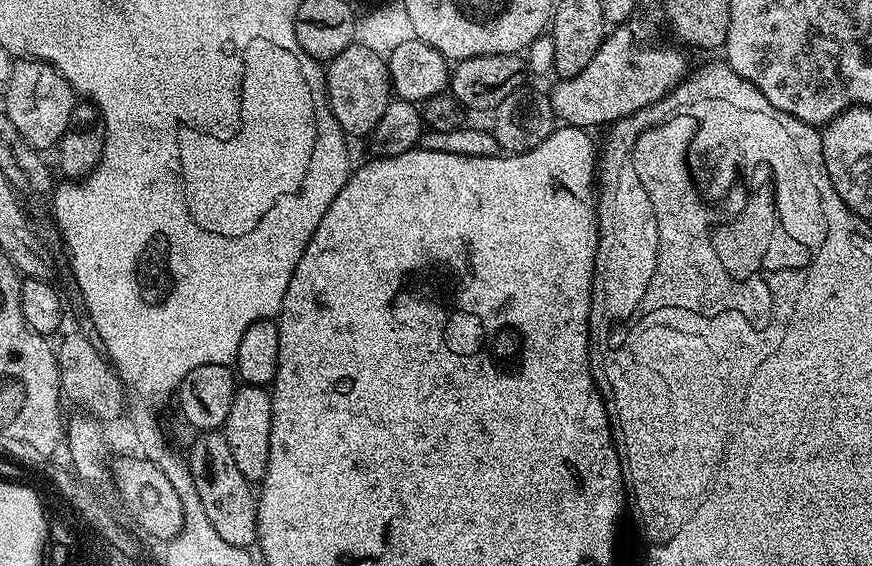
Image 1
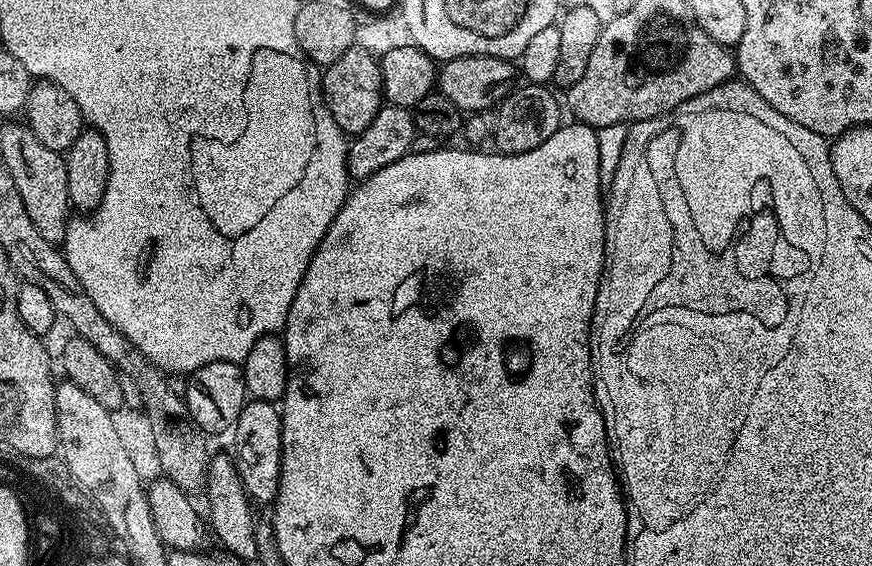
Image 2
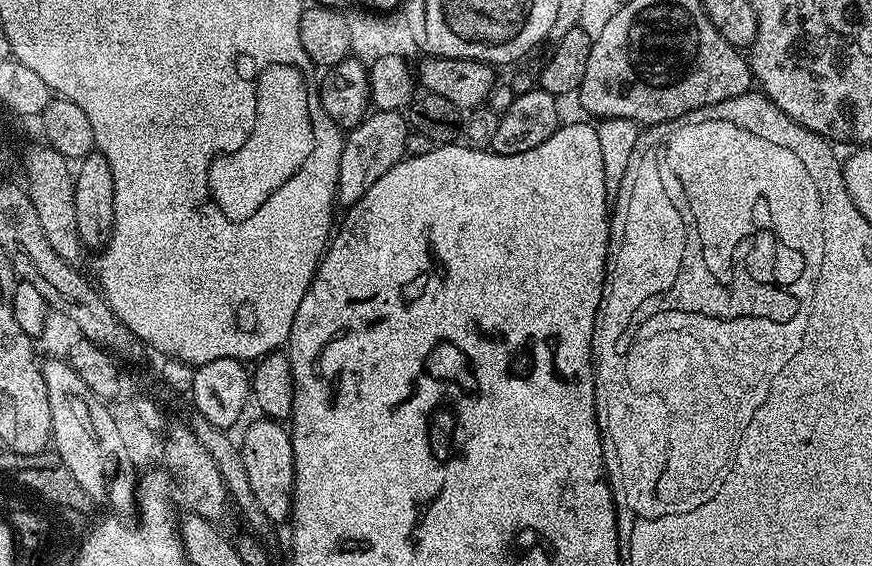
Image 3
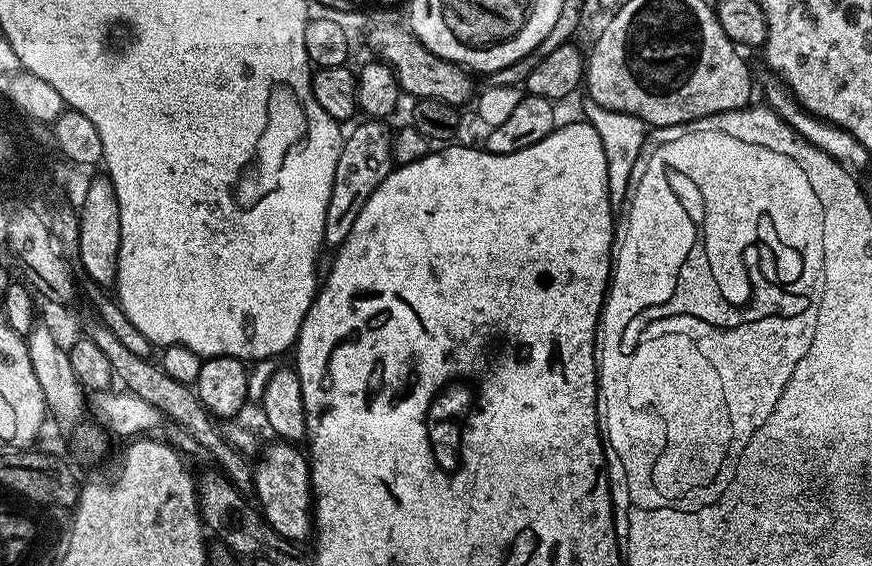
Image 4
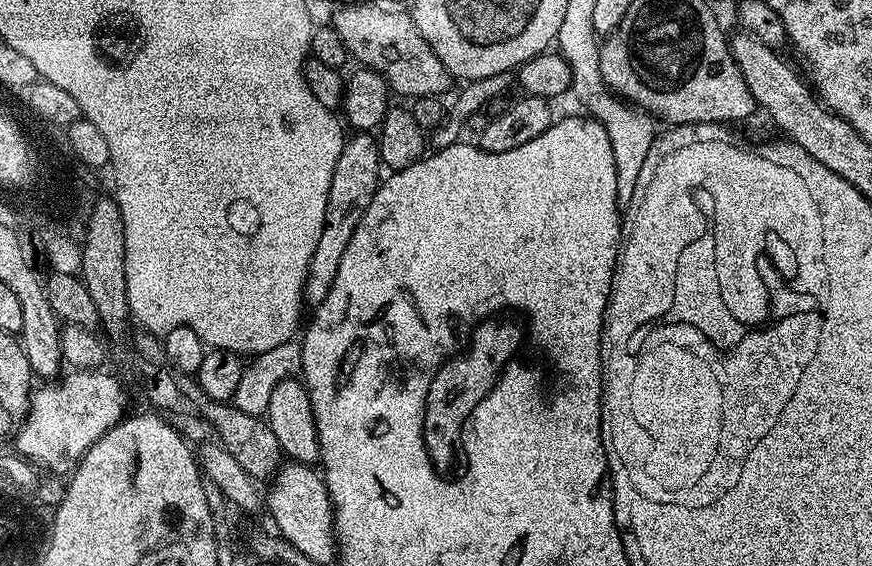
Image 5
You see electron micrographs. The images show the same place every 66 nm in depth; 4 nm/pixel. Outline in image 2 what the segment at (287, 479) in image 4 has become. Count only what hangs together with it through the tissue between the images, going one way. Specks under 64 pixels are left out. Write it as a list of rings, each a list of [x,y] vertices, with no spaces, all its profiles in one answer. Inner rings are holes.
[[[249,399],[238,418],[234,435],[236,435],[234,463],[236,473],[240,476],[240,481],[244,483],[244,489],[257,505],[271,505],[280,489],[282,422],[279,407],[271,400]]]

